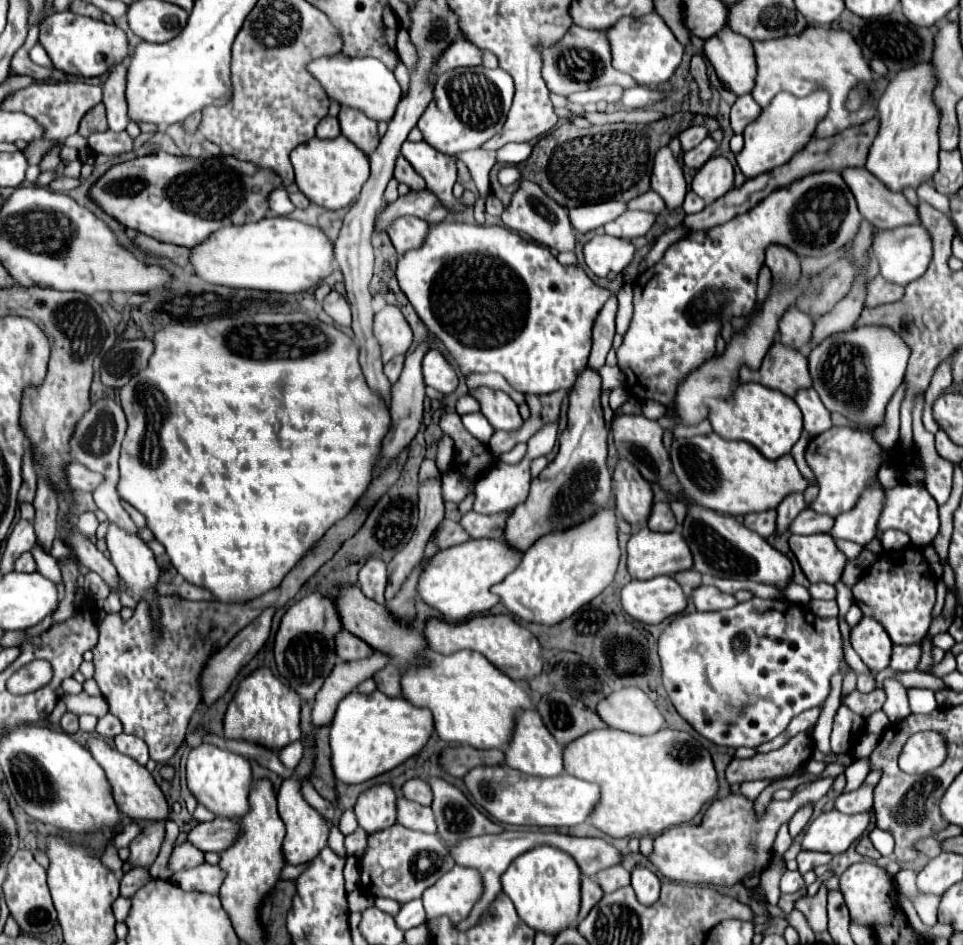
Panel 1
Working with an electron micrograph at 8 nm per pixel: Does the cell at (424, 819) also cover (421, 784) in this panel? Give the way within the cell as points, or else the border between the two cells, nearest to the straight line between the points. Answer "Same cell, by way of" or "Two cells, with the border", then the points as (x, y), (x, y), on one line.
Two cells, with the border (400, 795), (402, 795), (406, 800), (414, 801), (415, 803), (421, 805), (431, 806)

